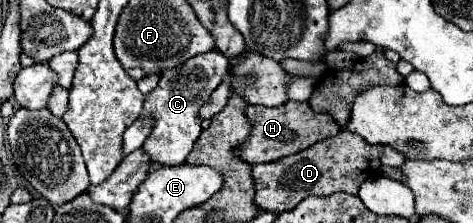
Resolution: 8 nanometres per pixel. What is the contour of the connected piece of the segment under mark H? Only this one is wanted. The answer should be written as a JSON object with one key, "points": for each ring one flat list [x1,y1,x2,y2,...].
{"points":[[286,101,280,107,260,107,260,105,248,105,244,109,244,115,248,117,252,131,246,137,246,141,238,147,238,157,250,165,254,163,270,163,286,155,294,155,298,151,304,151,306,147,334,137,340,127,334,123,334,119,328,113,316,113,308,103,298,101]]}

